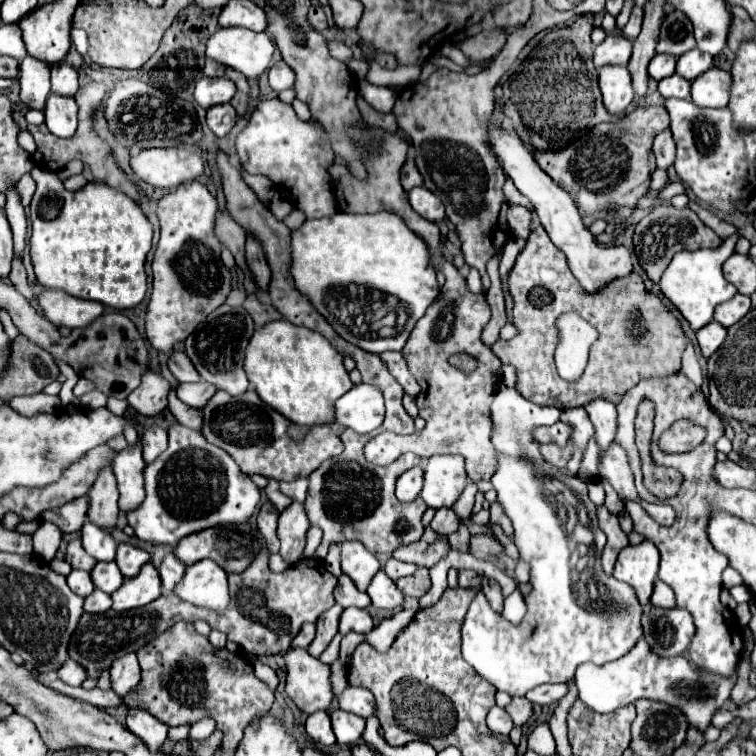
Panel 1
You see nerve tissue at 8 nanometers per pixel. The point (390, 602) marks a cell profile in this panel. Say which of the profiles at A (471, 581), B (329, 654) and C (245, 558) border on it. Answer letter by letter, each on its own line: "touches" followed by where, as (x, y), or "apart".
A: apart
B: apart
C: apart

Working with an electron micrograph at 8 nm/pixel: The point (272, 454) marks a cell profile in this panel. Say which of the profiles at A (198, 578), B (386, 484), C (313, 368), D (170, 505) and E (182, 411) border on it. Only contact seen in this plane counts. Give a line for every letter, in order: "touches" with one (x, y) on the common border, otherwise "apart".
A: apart
B: touches (329, 458)
C: touches (269, 405)
D: touches (227, 453)
E: touches (202, 421)

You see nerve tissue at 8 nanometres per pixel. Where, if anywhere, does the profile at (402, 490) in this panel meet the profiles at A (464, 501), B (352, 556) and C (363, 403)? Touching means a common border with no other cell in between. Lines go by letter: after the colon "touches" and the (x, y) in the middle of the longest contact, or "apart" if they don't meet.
A: apart
B: apart
C: apart

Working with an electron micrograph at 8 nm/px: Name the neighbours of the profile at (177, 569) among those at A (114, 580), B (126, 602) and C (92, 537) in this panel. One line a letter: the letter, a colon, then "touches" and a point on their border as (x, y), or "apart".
A: apart
B: touches (159, 581)
C: apart

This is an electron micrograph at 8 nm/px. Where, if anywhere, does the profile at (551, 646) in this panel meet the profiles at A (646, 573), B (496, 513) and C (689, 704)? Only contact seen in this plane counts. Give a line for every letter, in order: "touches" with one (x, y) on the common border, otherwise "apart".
A: touches (637, 598)
B: touches (507, 517)
C: touches (607, 662)

